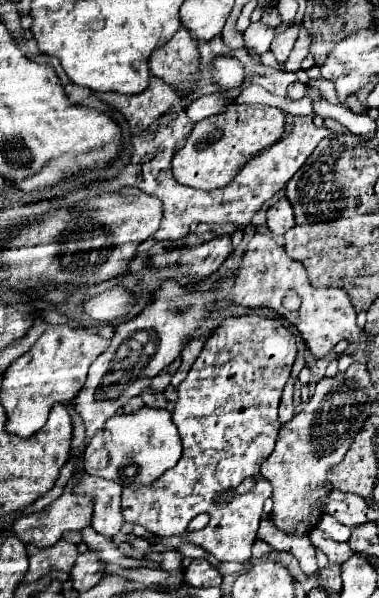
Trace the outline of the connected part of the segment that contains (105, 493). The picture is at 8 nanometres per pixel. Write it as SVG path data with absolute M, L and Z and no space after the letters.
M82 474L80 484L76 486L78 494L94 494L94 518L92 528L104 536L116 536L124 524L120 494L122 486L114 480L96 478L90 474Z

